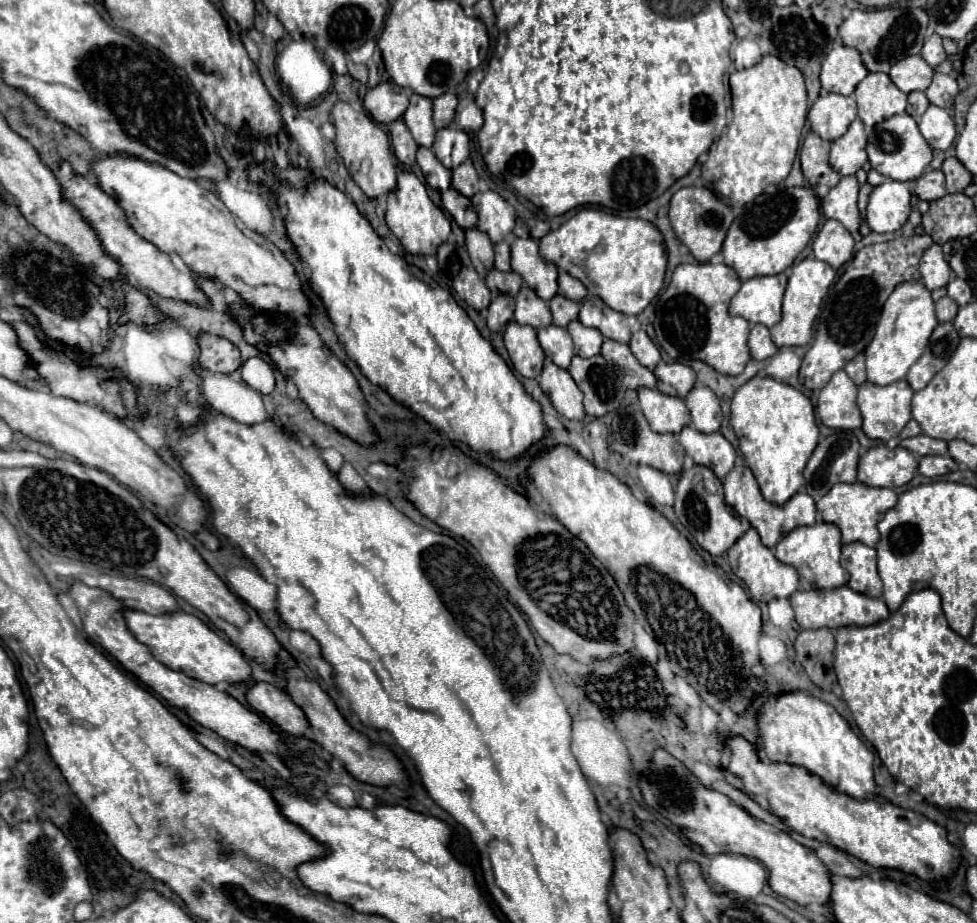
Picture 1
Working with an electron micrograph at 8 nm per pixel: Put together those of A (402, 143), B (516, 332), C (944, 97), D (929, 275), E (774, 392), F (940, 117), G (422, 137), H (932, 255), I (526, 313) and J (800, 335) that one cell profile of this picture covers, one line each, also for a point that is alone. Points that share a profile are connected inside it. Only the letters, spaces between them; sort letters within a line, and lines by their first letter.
A
B
C
D H
E
F
G
I
J

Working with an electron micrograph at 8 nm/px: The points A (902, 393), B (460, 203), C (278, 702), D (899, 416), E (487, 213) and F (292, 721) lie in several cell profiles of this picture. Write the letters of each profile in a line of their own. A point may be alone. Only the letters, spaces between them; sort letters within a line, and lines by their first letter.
A D
B
C F
E

